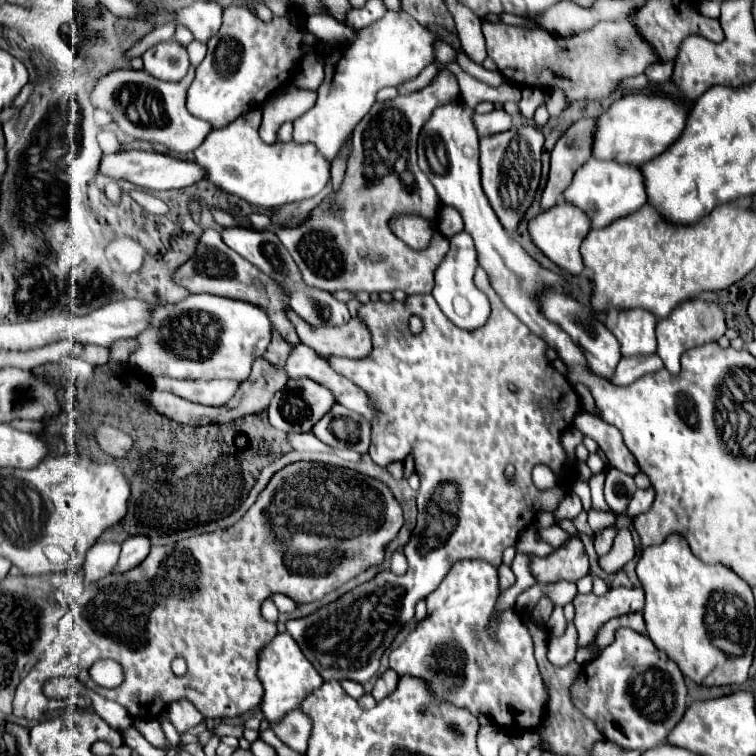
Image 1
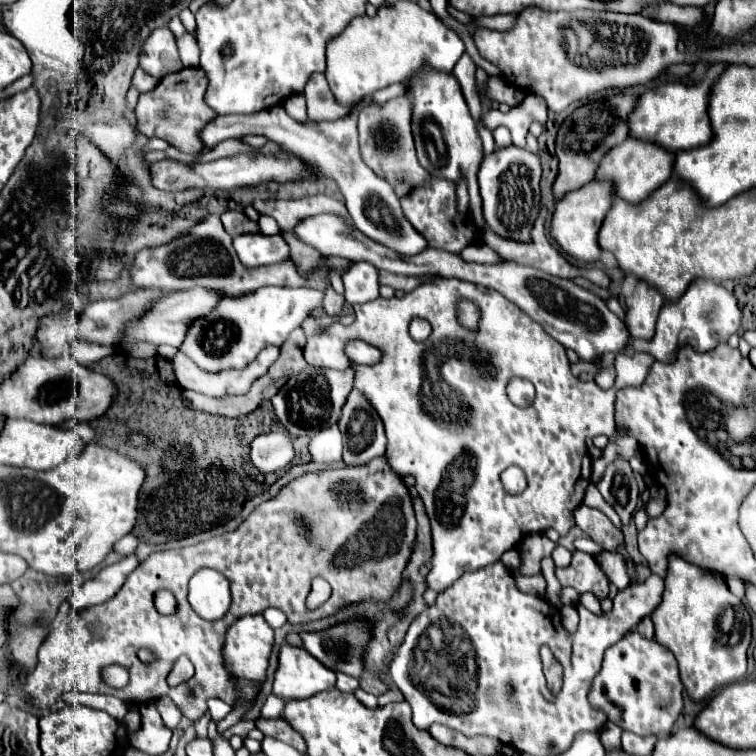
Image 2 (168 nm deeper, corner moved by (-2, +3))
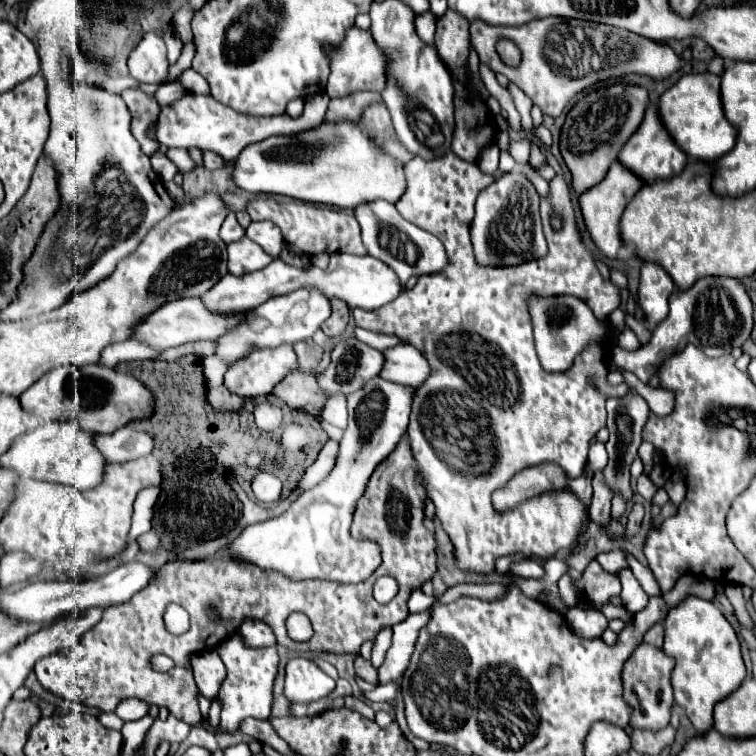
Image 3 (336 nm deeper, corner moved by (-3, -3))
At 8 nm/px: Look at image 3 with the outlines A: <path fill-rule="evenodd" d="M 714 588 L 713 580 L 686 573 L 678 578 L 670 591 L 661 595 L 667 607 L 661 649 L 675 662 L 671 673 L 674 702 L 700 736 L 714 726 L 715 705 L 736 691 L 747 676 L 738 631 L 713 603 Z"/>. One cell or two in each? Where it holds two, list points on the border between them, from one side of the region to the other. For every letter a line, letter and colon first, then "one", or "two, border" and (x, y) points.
A: two, border (712, 600), (689, 595), (676, 606), (667, 610)

